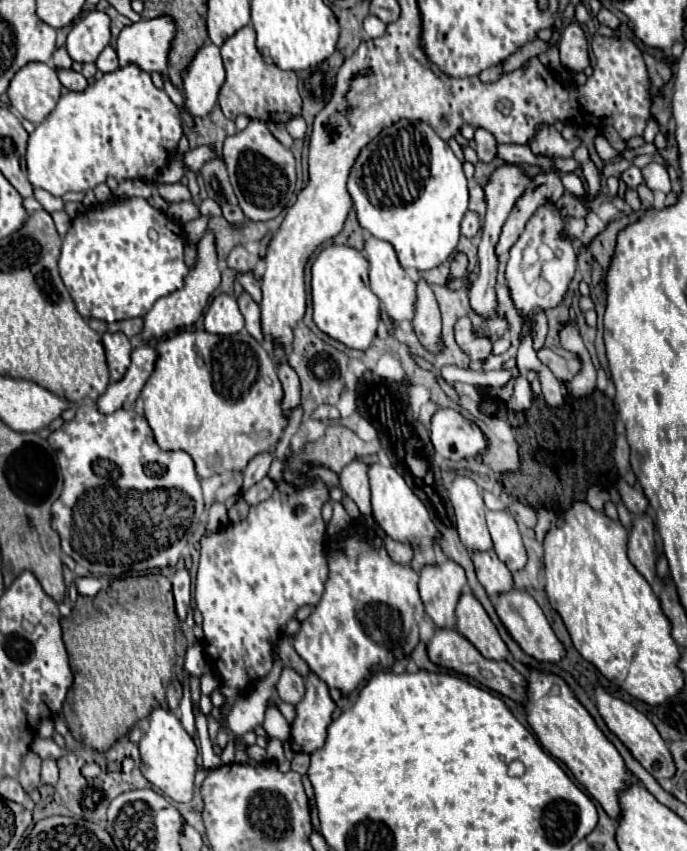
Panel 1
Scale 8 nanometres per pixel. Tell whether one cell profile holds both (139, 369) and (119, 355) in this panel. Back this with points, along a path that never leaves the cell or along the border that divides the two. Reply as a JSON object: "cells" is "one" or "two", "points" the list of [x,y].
{"cells":"two","points":[[111,381],[119,381],[119,379],[121,379],[121,377],[125,375],[127,367],[129,367],[129,365],[131,364],[130,356],[134,349]]}

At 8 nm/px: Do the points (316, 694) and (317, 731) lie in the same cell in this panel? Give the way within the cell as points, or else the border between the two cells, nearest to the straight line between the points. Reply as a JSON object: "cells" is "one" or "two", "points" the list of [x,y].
{"cells":"one","points":[[313,711]]}

